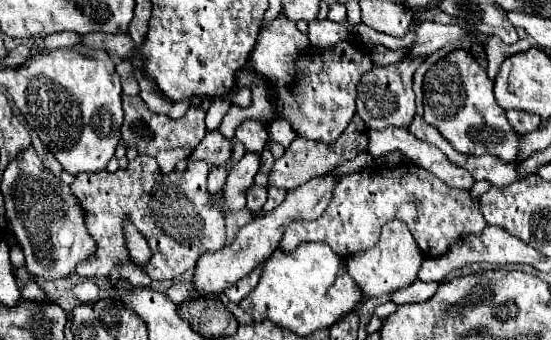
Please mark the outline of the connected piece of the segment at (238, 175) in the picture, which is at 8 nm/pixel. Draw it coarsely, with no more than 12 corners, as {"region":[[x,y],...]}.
{"region":[[259,154],[231,166],[211,204],[221,212],[245,208],[245,192],[259,170]]}

